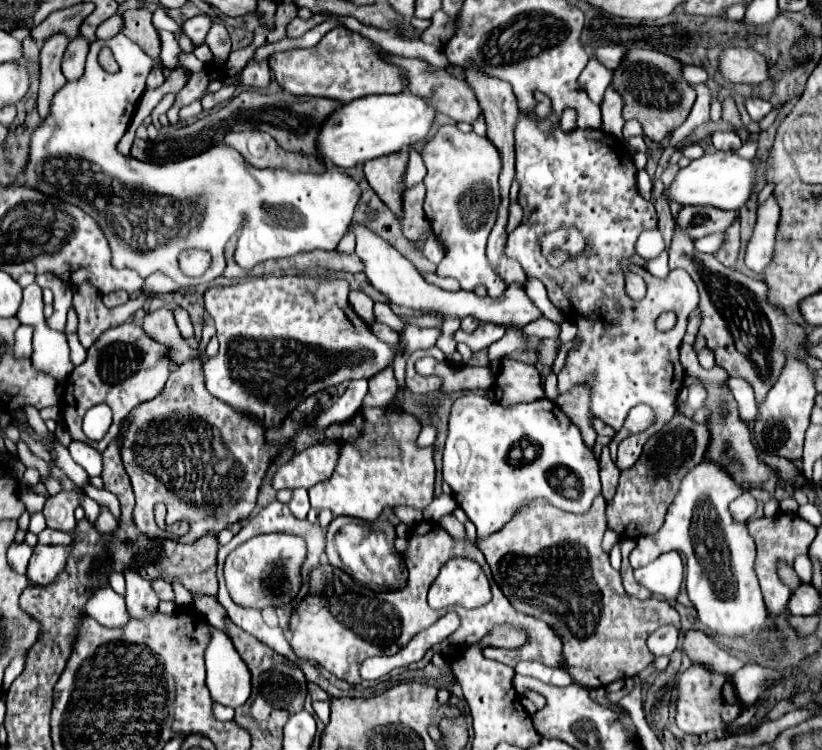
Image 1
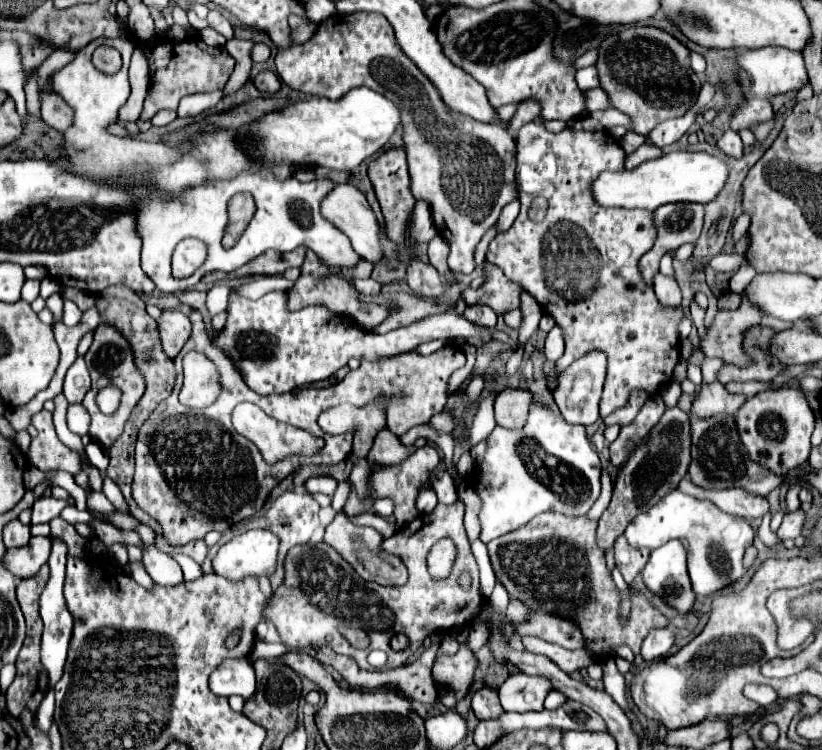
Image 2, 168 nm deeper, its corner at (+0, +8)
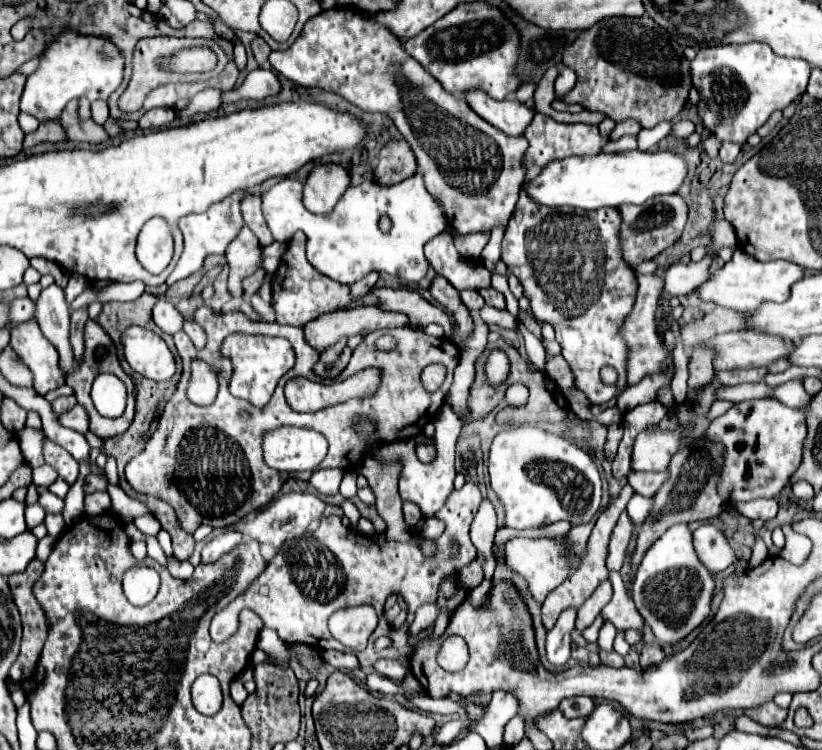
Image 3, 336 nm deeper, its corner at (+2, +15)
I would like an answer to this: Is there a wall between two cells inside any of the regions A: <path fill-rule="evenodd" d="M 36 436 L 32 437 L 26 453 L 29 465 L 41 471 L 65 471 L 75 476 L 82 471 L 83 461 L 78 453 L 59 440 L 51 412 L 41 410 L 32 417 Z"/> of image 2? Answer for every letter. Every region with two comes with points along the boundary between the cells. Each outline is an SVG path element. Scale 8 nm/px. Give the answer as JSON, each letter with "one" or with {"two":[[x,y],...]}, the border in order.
{"A":"one"}

